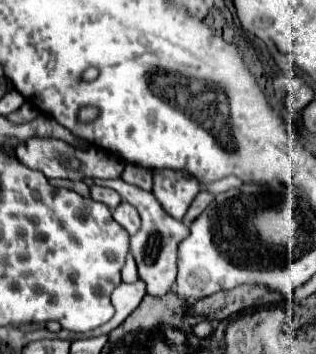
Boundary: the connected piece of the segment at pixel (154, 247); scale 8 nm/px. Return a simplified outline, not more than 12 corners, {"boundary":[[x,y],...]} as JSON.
{"boundary":[[121,178],[113,188],[141,216],[131,254],[149,296],[165,296],[177,276],[177,244],[189,228],[151,192]]}

